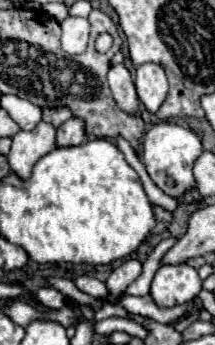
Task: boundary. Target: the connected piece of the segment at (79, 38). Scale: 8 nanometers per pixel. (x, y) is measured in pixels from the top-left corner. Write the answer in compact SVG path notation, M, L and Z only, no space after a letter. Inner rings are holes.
M68 16L64 22L60 22L60 28L62 28L62 48L68 54L82 54L88 44L88 32L90 32L88 20Z

